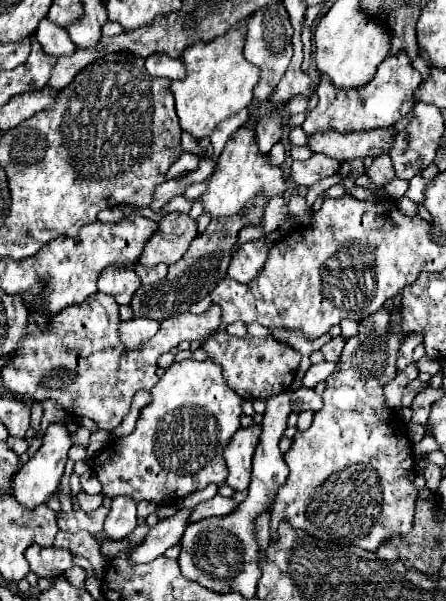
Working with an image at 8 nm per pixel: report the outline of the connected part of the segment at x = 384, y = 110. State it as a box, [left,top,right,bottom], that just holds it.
[300,53,422,135]

